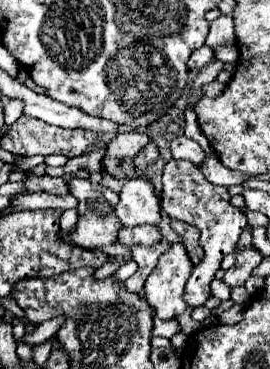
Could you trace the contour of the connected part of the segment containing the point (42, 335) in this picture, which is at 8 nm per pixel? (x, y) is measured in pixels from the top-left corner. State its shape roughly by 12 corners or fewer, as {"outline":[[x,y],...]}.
{"outline":[[60,315],[41,323],[23,340],[32,346],[45,343],[64,322]]}

